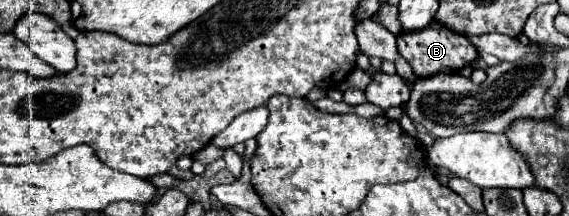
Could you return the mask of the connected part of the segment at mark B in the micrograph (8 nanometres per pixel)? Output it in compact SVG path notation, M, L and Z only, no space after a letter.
M433 23L421 31L401 33L397 37L397 49L399 49L399 55L411 65L415 77L433 77L437 73L457 73L479 57L477 49L473 49L467 37L457 35L447 27L441 27L441 23Z

